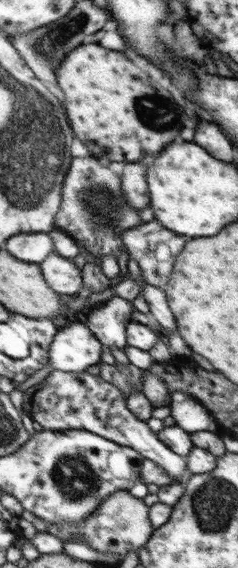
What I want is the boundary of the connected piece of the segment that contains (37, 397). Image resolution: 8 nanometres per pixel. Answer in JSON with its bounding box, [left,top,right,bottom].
[22,371,186,484]

